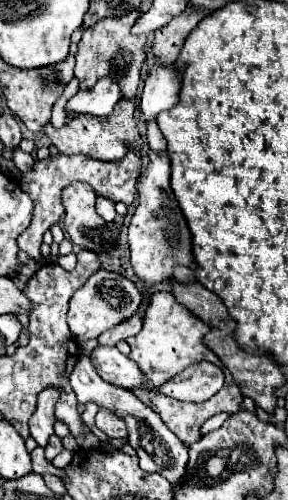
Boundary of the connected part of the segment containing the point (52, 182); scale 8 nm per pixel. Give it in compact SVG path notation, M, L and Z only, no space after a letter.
M130 149L130 153L126 153L126 157L122 157L120 161L94 161L90 157L82 157L82 155L50 155L44 161L36 161L32 165L30 171L24 173L20 187L30 195L32 203L34 203L34 211L32 211L32 221L26 227L26 231L22 231L16 239L18 247L22 251L26 251L28 255L32 255L34 259L40 257L40 245L42 245L42 235L60 221L60 193L66 185L70 185L72 181L84 181L90 183L94 193L98 197L106 197L114 203L122 201L126 205L132 205L132 201L136 199L136 181L142 173L142 161L140 155L134 153L134 149Z

